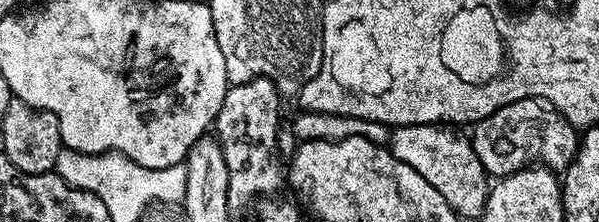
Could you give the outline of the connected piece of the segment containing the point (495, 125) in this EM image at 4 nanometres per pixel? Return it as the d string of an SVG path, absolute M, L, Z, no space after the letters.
M535 98L503 103L494 113L478 120L471 128L470 142L478 161L492 177L503 177L539 165L562 173L574 161L581 136L553 107Z

